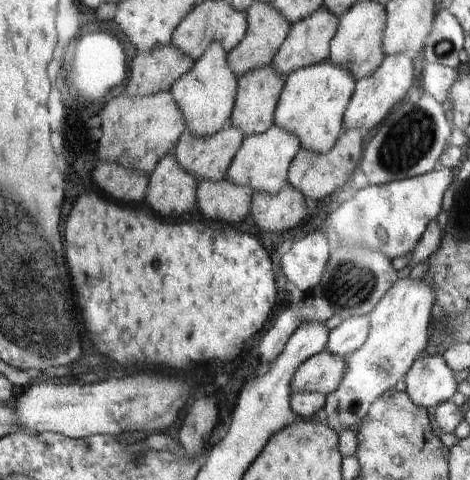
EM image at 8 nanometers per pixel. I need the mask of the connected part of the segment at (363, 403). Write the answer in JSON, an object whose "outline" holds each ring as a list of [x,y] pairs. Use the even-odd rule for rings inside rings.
{"outline":[[[404,278],[394,285],[369,313],[370,331],[364,345],[347,359],[347,368],[336,391],[325,396],[322,411],[328,415],[328,425],[338,434],[338,405],[342,423],[358,425],[368,413],[368,408],[385,391],[392,390],[398,381],[403,380],[406,372],[416,358],[431,350],[430,334],[432,327],[433,289],[423,281]]]}

